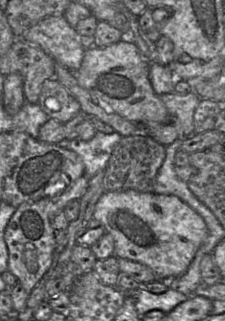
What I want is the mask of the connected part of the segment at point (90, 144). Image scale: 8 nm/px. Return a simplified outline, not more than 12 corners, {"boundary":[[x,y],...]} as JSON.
{"boundary":[[98,132],[90,141],[57,145],[78,154],[90,178],[106,169],[123,136]]}

